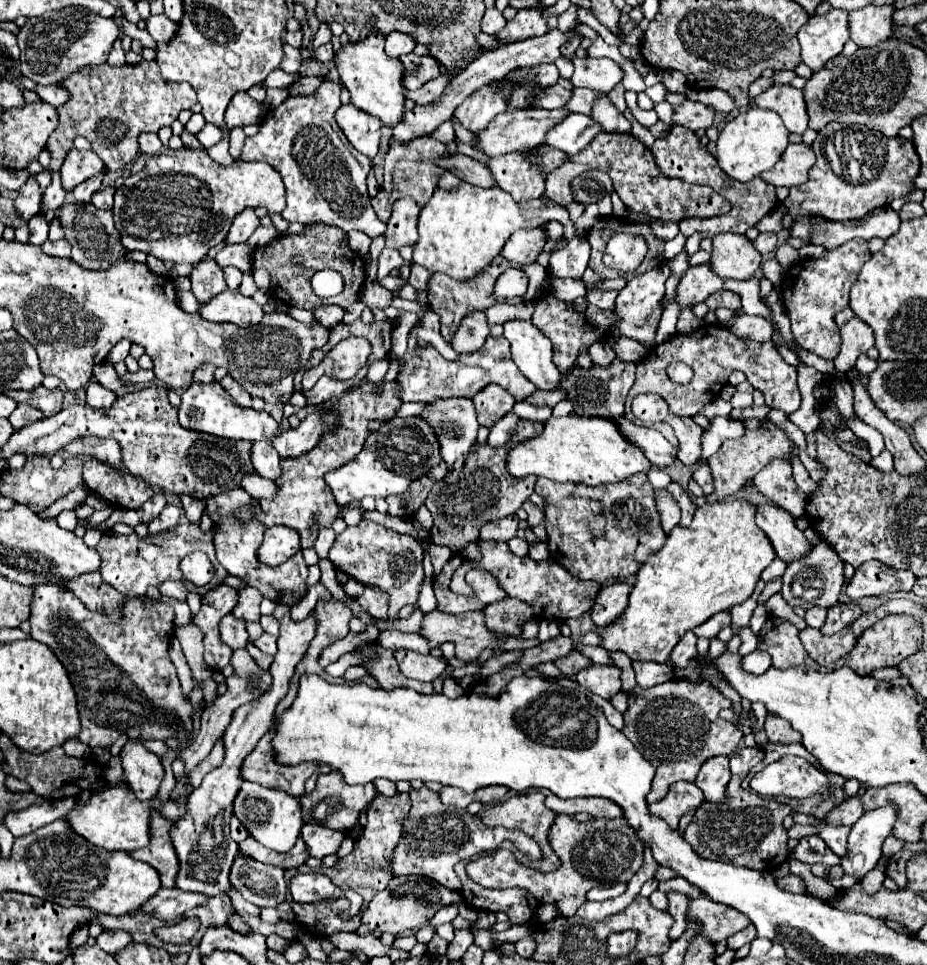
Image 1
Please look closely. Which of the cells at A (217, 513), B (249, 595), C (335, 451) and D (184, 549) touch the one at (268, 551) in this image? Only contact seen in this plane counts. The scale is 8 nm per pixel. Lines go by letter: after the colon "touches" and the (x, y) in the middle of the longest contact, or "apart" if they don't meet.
A: touches (269, 564)
B: apart
C: touches (288, 528)
D: apart

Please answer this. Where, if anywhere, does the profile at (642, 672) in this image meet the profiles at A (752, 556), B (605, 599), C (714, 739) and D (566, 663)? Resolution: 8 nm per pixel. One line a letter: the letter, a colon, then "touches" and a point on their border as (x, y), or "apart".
A: touches (651, 661)
B: apart
C: touches (654, 685)
D: apart

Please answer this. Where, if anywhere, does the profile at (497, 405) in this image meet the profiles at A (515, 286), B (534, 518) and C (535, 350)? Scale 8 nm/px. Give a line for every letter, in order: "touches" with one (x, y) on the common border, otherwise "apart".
A: apart
B: apart
C: apart

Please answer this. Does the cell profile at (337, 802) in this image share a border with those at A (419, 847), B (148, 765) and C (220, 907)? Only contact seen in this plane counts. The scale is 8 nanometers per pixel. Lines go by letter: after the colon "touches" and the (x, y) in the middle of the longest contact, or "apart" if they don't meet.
A: apart
B: apart
C: apart

